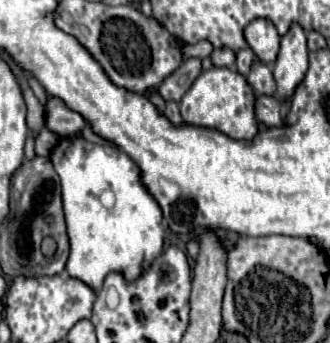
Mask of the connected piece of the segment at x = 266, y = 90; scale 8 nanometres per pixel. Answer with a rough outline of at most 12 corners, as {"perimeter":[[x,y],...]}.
{"perimeter":[[256,59],[246,79],[258,95],[276,95],[272,67]]}

